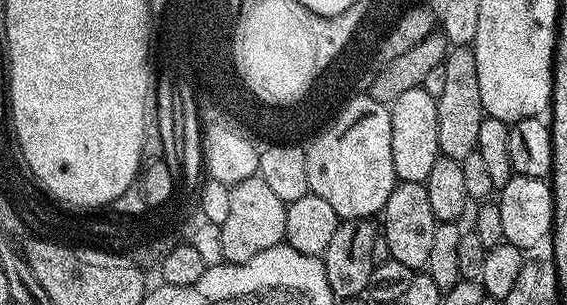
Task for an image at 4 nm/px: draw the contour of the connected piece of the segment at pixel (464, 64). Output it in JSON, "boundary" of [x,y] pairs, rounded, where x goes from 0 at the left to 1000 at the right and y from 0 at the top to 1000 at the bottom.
{"boundary":[[[799,154],[780,210],[783,226],[781,298],[771,328],[772,439],[778,508],[813,531],[840,498],[845,410],[854,380],[850,321],[845,311],[843,203],[832,157]]]}

